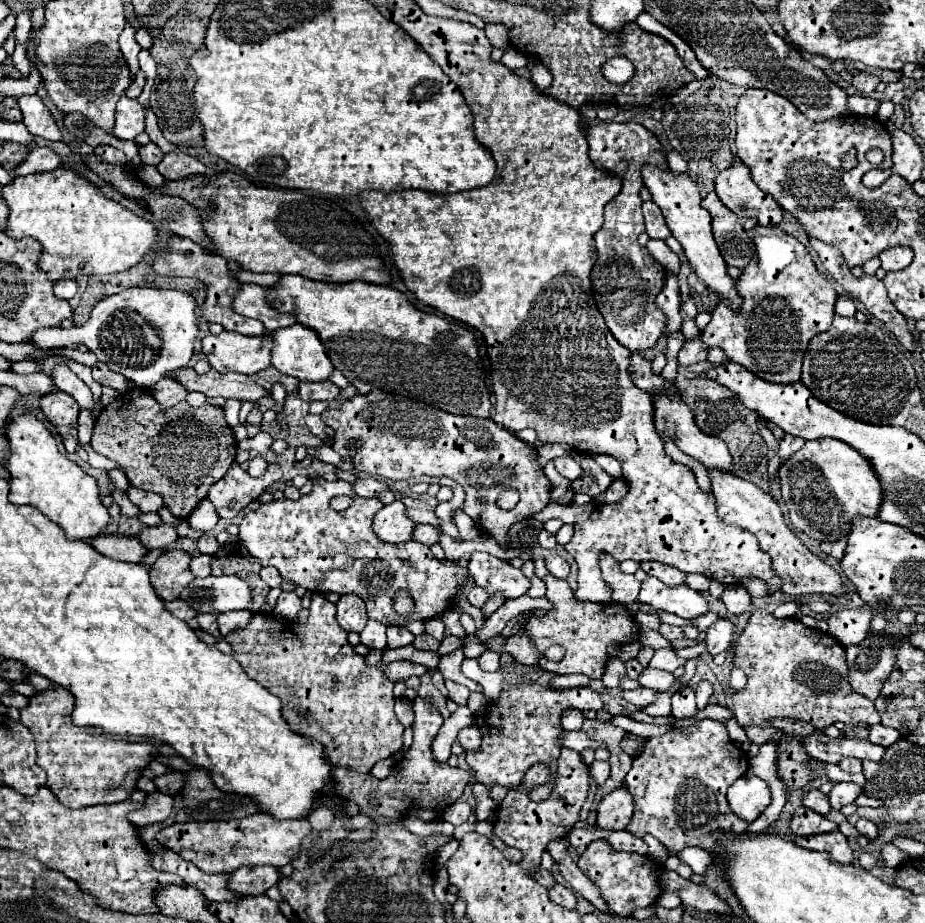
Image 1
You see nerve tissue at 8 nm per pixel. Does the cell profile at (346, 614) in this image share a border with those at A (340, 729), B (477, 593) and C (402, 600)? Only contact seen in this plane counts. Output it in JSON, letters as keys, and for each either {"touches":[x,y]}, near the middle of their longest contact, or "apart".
{"A":{"touches":[338,622]},"B":"apart","C":"apart"}

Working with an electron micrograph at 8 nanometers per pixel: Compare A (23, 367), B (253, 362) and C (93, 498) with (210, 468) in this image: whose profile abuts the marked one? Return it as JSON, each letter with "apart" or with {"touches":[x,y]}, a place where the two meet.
{"A":"apart","B":"apart","C":"apart"}

